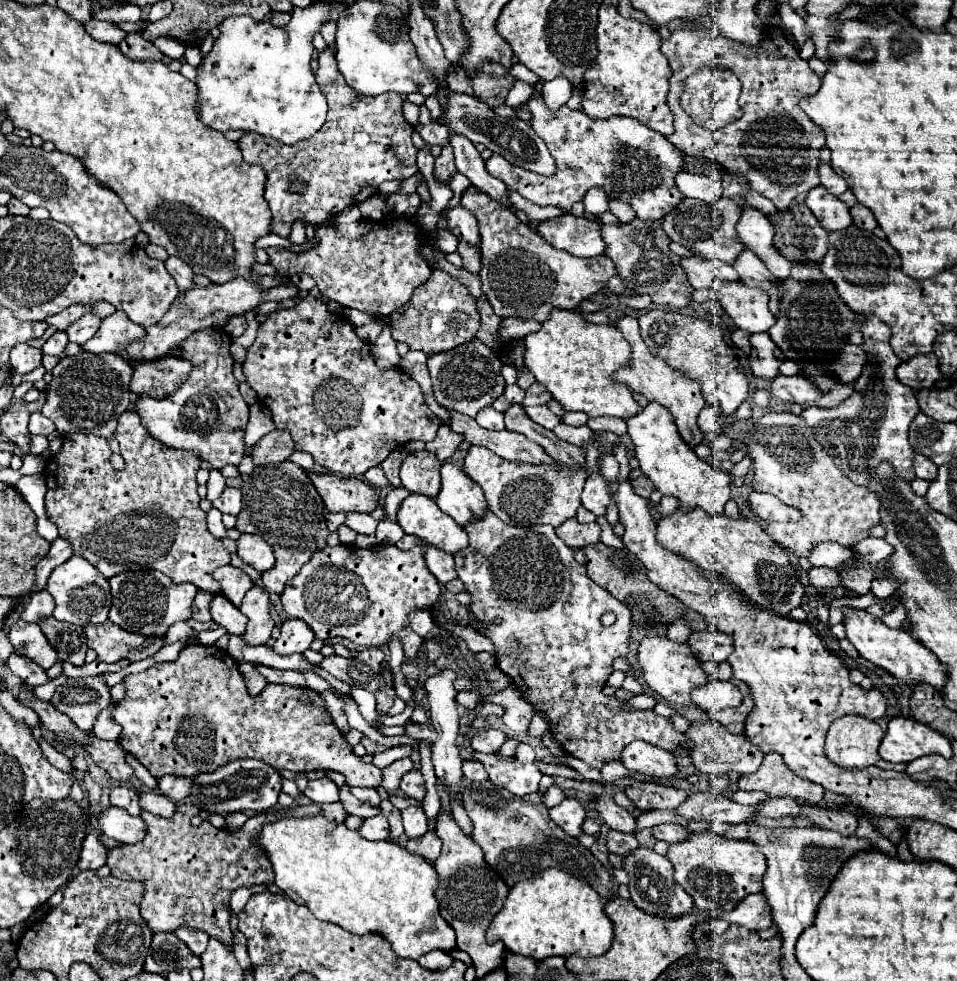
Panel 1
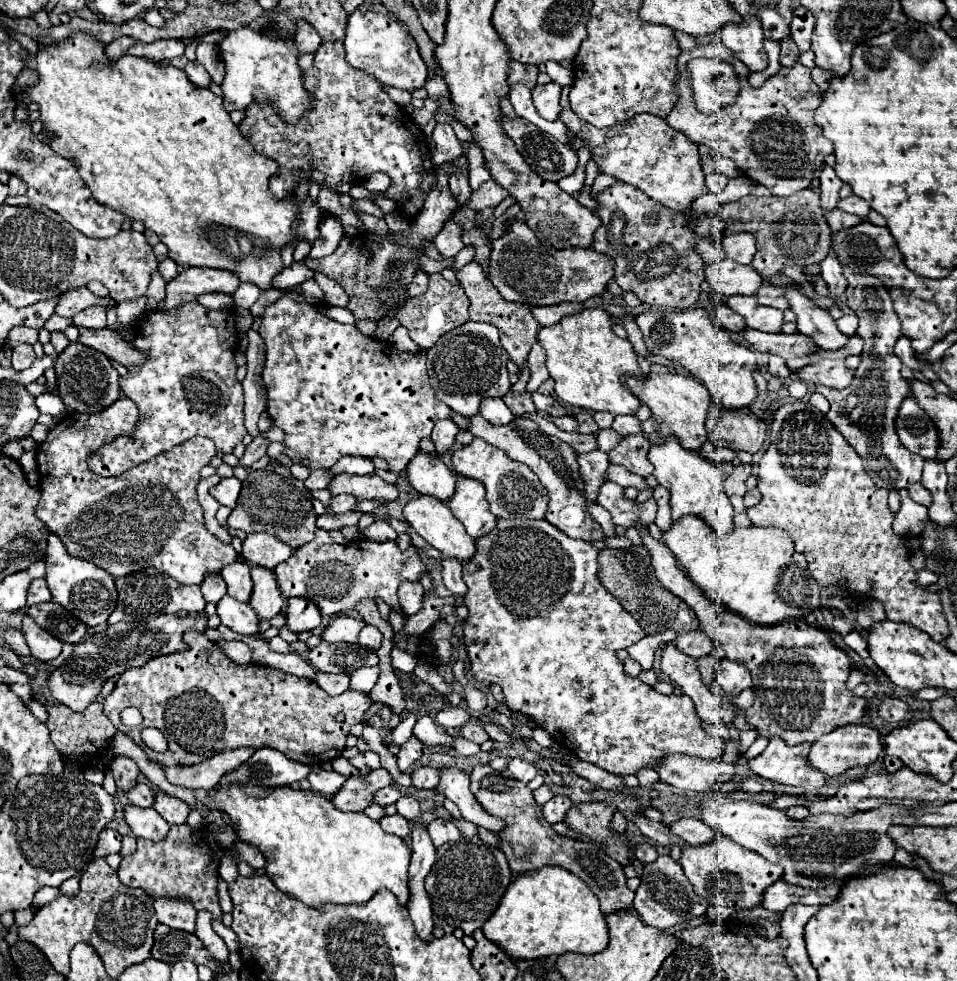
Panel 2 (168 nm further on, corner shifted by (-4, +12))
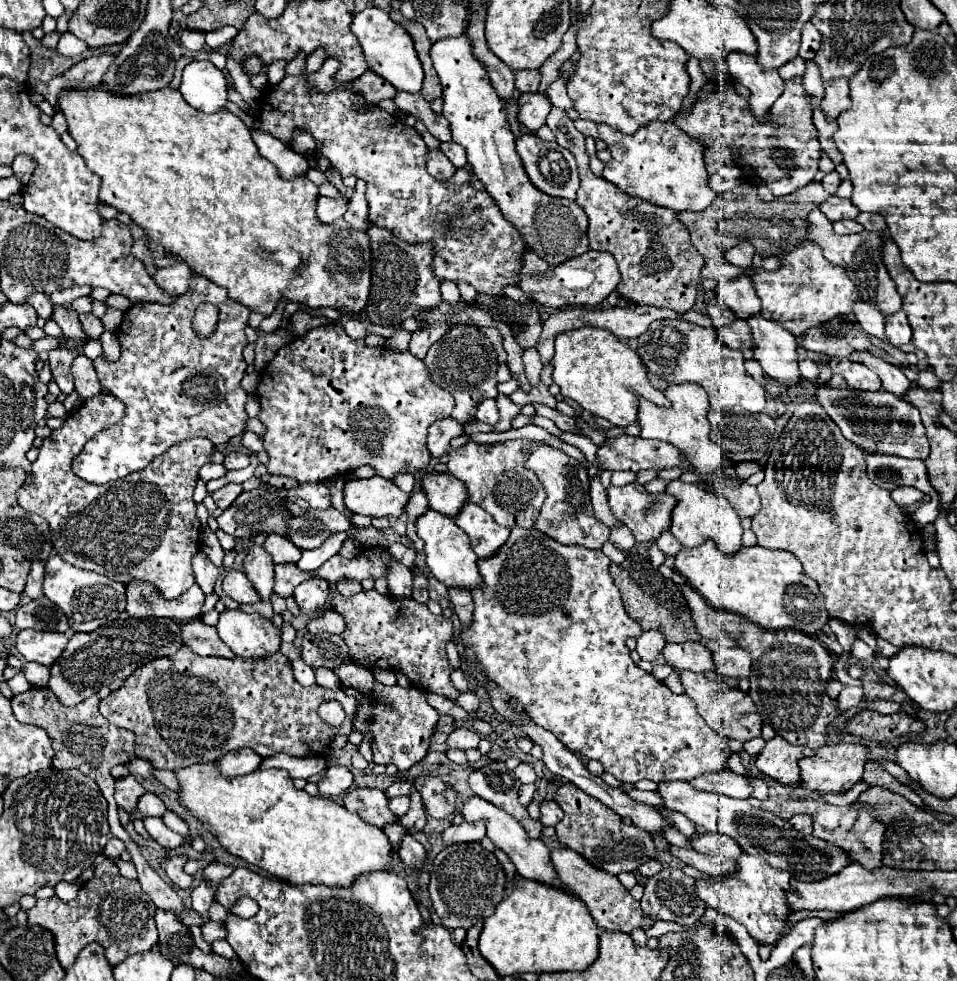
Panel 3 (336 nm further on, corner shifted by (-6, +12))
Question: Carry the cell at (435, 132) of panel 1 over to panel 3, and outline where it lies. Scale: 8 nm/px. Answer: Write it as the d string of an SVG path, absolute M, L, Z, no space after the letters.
M441 142L441 152L451 160L451 164L455 168L465 168L467 166L467 158L465 158L465 148L461 148L455 142Z

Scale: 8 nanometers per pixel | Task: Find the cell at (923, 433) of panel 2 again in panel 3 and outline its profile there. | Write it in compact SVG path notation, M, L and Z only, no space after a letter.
M827 384L819 386L815 400L823 406L829 418L841 428L841 434L857 444L865 454L891 454L901 458L921 458L929 456L929 442L925 436L925 426L917 408L901 398L895 398L889 392L861 392L851 388L829 388Z

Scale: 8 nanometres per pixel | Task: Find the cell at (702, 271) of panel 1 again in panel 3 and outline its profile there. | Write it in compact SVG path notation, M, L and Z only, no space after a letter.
M739 276L737 280L725 282L721 286L721 296L735 314L735 318L747 320L749 316L757 316L761 312L761 300L755 294L749 276Z

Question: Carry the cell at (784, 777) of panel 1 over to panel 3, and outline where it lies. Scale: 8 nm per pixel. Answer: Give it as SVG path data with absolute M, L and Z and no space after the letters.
M775 736L765 744L761 754L755 760L755 766L767 774L769 778L781 784L797 784L799 782L799 758L803 758L807 750L803 746L793 746L785 742L781 736Z

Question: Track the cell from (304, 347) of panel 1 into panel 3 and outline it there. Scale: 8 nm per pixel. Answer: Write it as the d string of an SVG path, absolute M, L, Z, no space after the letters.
M319 326L309 330L305 336L295 338L293 342L285 344L283 348L279 348L279 352L273 356L273 360L265 366L263 374L261 374L261 382L257 388L257 396L259 396L259 404L261 404L261 412L259 412L259 420L265 426L265 434L263 438L263 446L265 452L269 454L269 462L267 462L267 472L269 474L279 474L279 476L289 476L295 478L297 482L323 482L327 478L345 474L345 472L353 472L359 466L371 466L375 470L377 476L383 478L395 478L397 474L419 474L421 470L425 470L431 462L431 456L425 448L425 436L427 436L427 428L443 418L451 416L451 410L455 406L453 396L449 392L445 392L443 388L439 388L431 378L429 372L425 368L425 362L417 360L411 352L393 352L387 348L369 348L365 346L363 340L351 340L343 328L339 326Z

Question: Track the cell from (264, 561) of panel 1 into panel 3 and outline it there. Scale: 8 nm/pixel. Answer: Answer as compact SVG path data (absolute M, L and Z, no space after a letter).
M269 534L263 546L273 556L273 564L285 564L285 562L297 564L301 558L301 550L279 534Z

